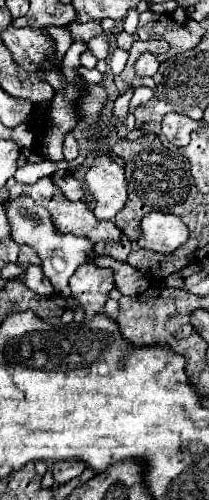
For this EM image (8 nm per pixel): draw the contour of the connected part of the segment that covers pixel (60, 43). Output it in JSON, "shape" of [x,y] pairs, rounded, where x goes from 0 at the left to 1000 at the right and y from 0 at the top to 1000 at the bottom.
{"shape":[[[292,52],[287,56],[215,54],[215,60],[215,66],[254,78],[254,90],[263,90],[263,102],[234,110],[234,118],[244,118],[273,134],[292,134],[292,122],[301,122],[311,106],[321,106],[330,90],[349,86],[340,66],[330,66],[316,52]]]}

